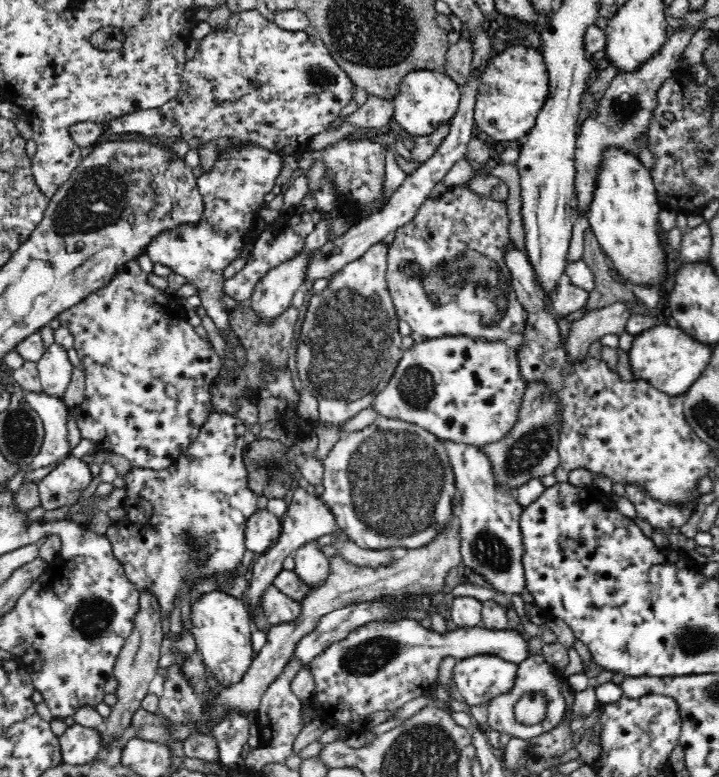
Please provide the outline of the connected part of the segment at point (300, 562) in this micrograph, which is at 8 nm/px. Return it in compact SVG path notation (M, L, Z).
M317 539L300 545L292 556L297 577L312 588L322 586L329 575L329 552L318 544Z

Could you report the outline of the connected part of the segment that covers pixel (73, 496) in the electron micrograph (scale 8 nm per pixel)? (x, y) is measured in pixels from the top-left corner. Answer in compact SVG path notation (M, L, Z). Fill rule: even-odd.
M72 454L66 456L58 462L56 469L38 482L43 506L52 511L64 504L76 504L92 480L86 463Z

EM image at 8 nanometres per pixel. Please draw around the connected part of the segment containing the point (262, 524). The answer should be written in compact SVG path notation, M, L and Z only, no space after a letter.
M258 509L245 524L245 547L263 553L277 543L282 532L281 518L266 509Z

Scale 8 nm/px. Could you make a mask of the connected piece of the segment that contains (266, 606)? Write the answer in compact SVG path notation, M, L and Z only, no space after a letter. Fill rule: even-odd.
M273 584L266 586L266 590L262 590L258 605L264 618L272 627L284 622L292 622L300 616L301 604L292 601Z

